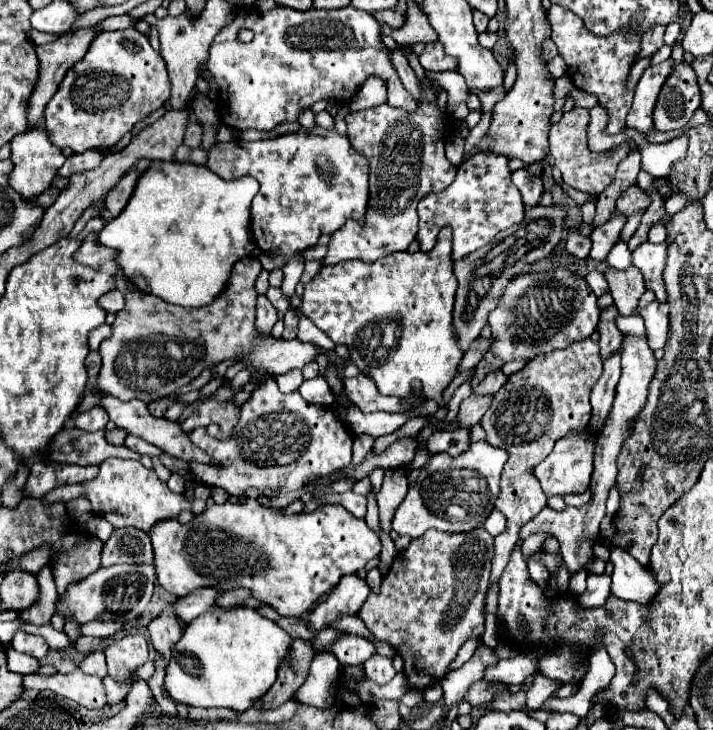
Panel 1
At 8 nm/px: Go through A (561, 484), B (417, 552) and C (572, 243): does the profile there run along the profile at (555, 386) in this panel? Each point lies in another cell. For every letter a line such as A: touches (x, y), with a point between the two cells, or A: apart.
A: touches (548, 454)
B: touches (492, 562)
C: apart

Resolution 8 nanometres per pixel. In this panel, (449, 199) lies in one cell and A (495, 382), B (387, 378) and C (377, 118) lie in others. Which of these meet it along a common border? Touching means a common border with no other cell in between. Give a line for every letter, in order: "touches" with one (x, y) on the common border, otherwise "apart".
A: apart
B: touches (436, 238)
C: touches (428, 194)

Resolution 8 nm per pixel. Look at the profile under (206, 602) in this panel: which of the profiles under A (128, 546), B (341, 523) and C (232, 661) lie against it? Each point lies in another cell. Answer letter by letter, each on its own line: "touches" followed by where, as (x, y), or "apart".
A: apart
B: touches (198, 589)
C: touches (202, 614)

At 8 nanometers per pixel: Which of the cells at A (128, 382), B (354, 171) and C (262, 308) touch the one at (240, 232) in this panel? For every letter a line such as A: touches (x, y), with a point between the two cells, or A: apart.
A: touches (175, 303)
B: touches (251, 201)
C: apart

